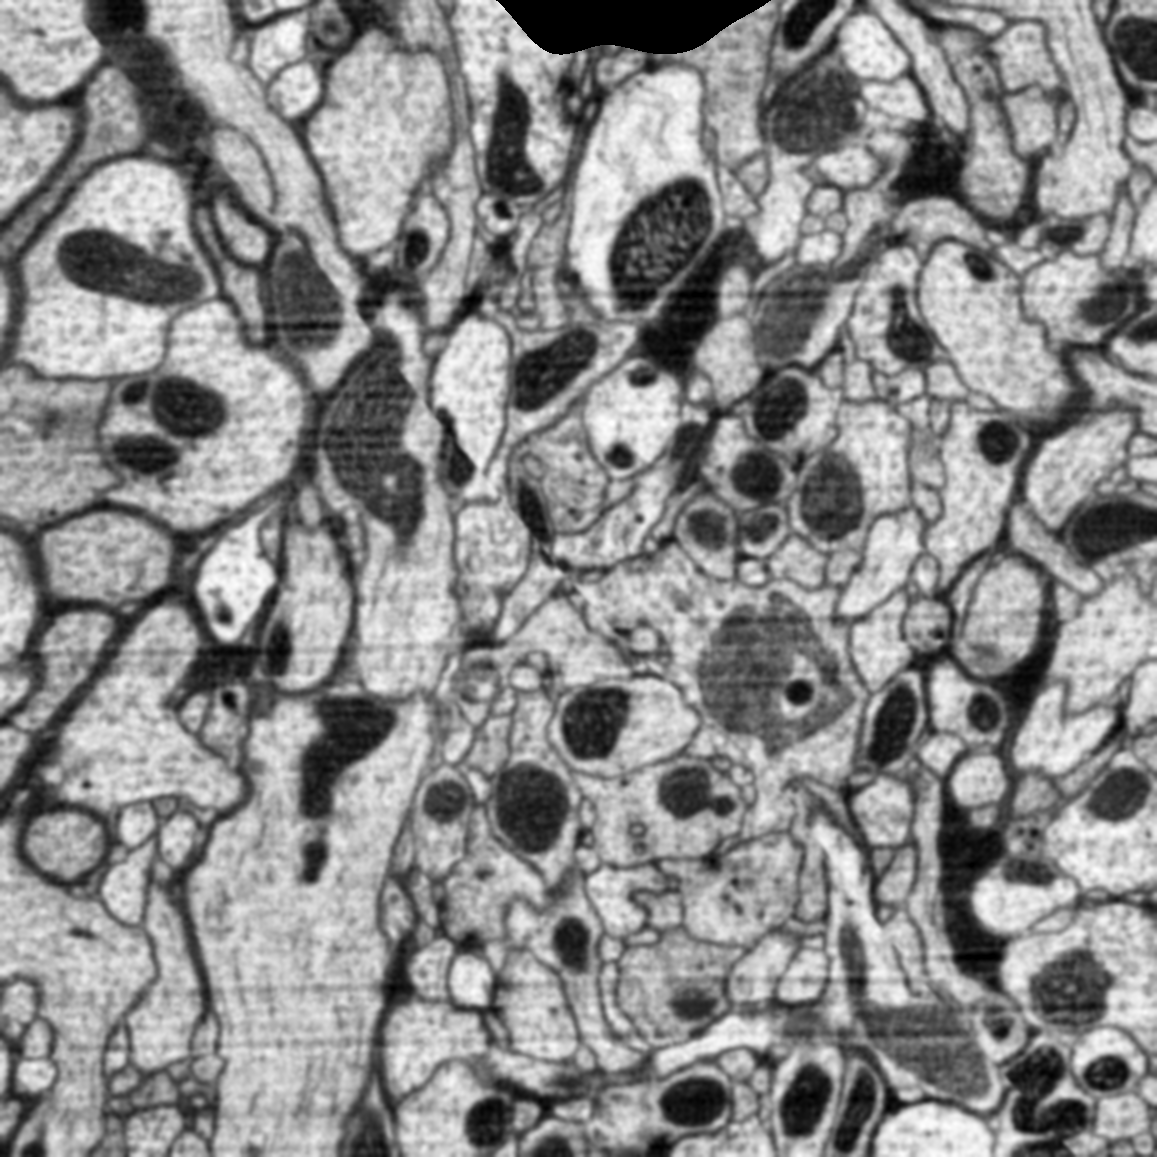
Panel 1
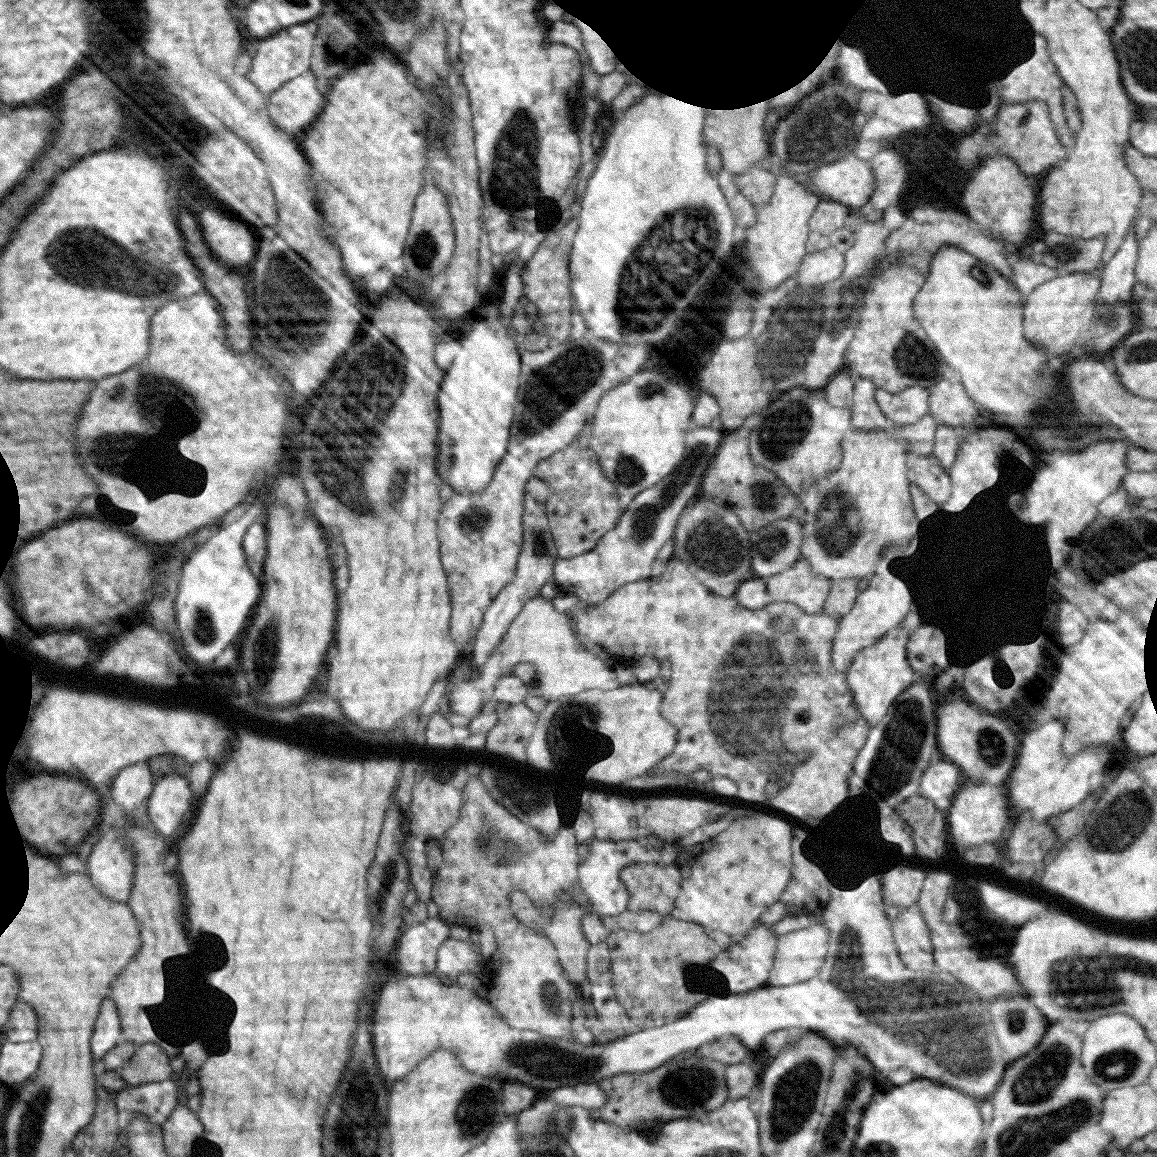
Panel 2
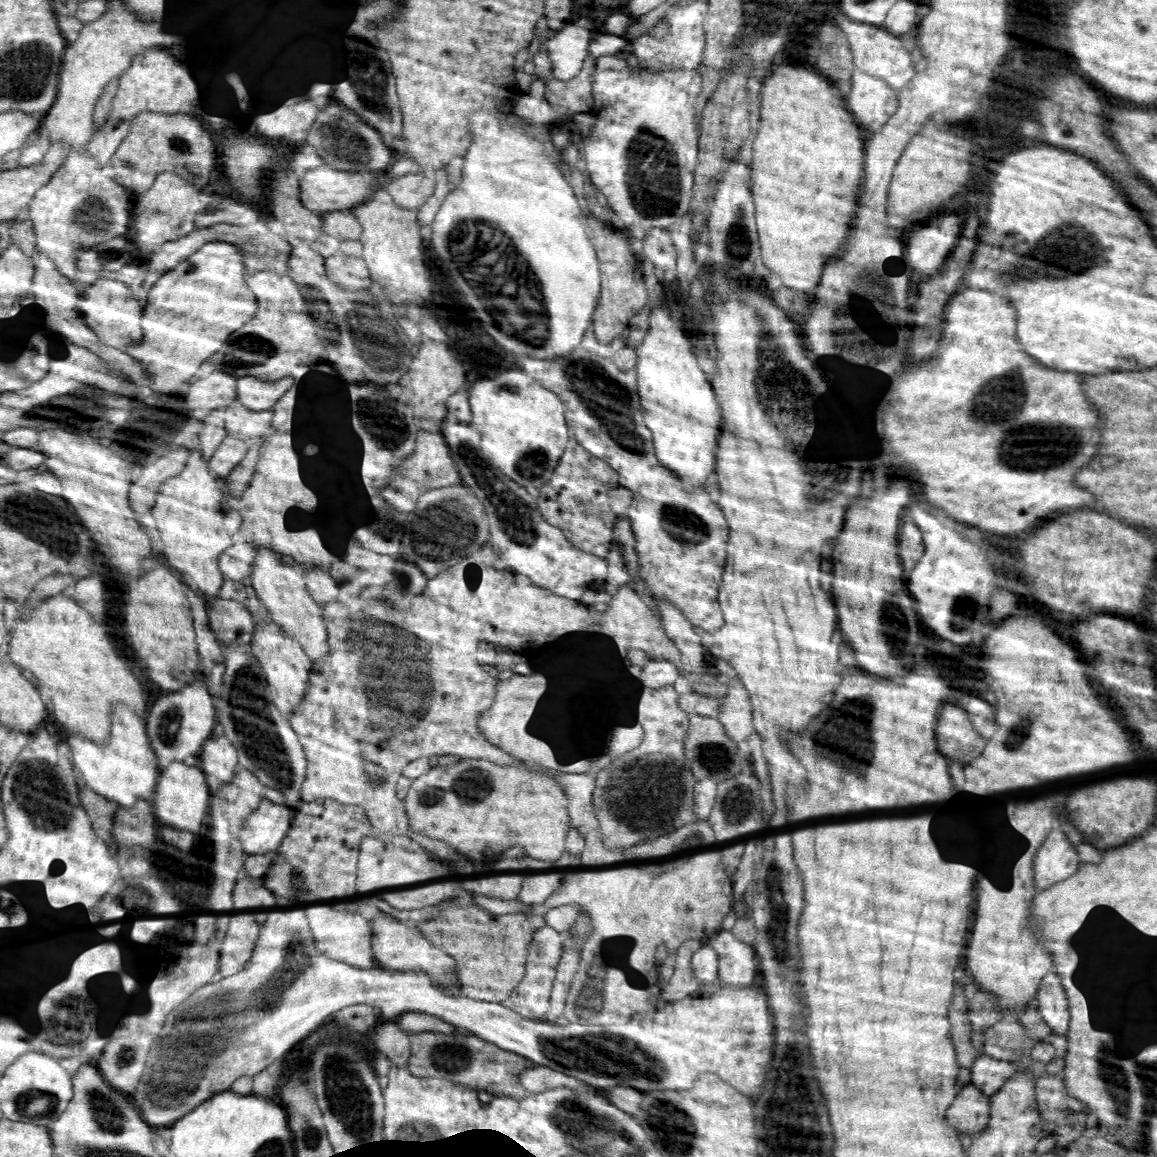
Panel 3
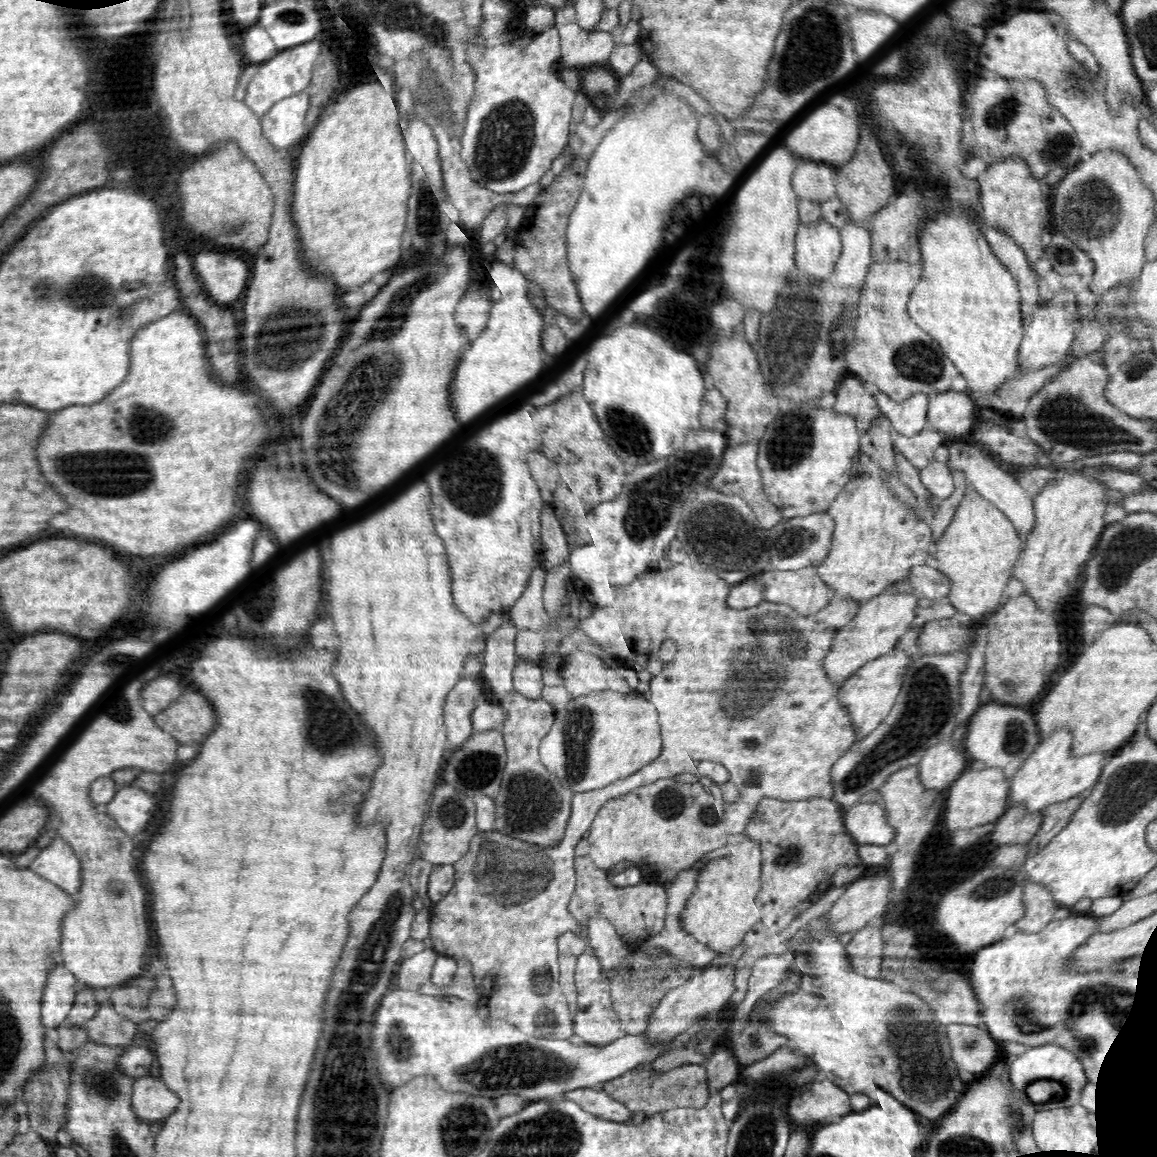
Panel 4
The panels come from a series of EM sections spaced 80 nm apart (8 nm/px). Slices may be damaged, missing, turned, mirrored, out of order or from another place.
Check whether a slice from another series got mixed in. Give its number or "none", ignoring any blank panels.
none

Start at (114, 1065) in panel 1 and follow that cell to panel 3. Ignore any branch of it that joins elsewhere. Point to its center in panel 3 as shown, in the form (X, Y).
(1052, 1004)

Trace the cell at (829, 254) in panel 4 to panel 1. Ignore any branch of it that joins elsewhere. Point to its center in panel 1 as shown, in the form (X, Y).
(824, 248)

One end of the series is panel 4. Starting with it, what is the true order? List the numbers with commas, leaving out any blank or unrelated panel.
4, 3, 2, 1

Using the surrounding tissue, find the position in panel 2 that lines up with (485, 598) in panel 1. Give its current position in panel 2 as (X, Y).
(472, 606)

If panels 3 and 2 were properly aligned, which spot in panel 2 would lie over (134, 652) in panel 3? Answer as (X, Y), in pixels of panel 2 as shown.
(1029, 682)

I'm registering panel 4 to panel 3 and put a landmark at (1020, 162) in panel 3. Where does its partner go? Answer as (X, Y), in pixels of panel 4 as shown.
(139, 201)

